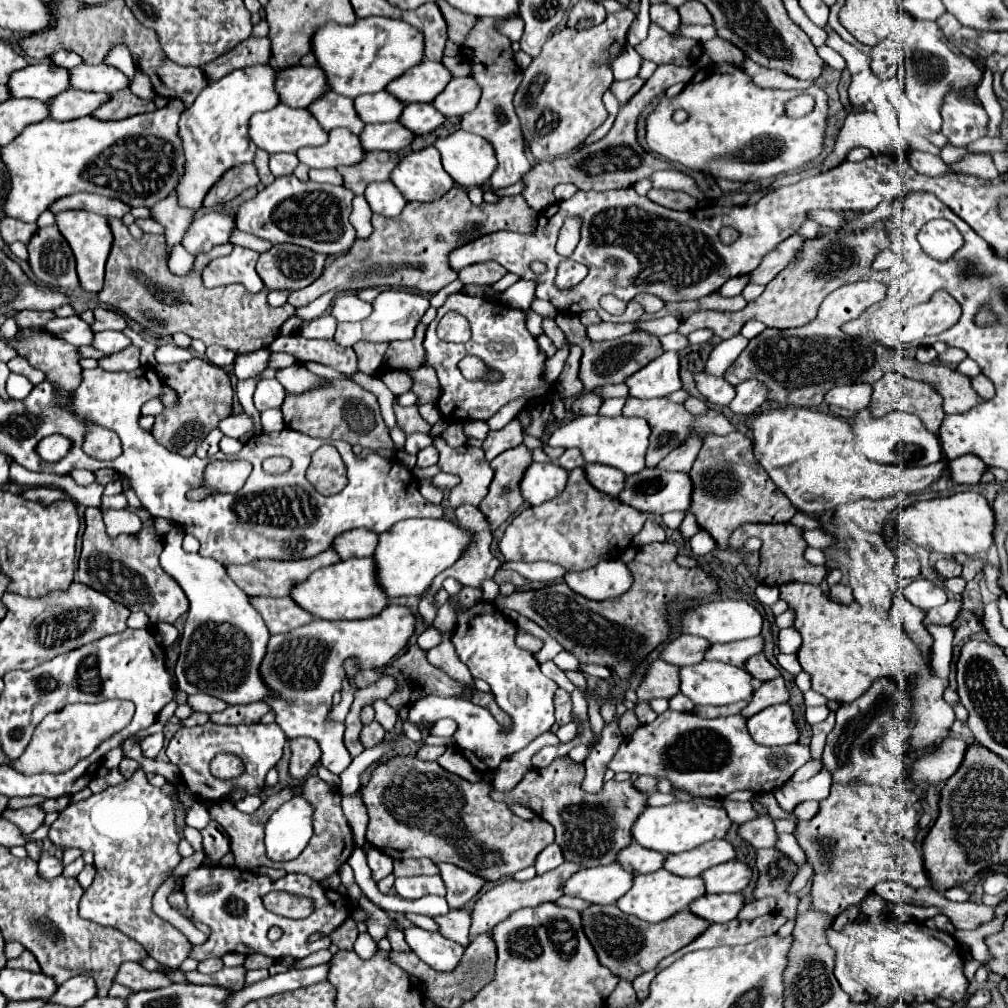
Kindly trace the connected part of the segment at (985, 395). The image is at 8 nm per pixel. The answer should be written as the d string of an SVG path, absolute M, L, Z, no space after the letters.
M977 375L971 379L971 385L975 389L975 393L983 399L983 401L991 401L995 397L995 387L993 387L993 381L987 379L985 375Z

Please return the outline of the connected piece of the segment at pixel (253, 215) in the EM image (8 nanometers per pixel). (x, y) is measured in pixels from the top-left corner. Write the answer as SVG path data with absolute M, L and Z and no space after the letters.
M295 175L277 177L253 199L237 209L237 229L271 243L293 243L323 255L343 255L355 241L355 229L349 223L353 191L347 187L299 181Z

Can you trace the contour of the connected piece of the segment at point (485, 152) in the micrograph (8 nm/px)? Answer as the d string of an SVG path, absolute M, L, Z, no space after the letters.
M455 131L445 139L437 139L435 147L443 157L445 171L457 185L467 189L485 183L497 167L493 145L467 131Z

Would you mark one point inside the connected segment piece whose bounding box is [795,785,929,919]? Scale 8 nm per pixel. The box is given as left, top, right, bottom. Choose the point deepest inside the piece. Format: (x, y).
(850, 852)

